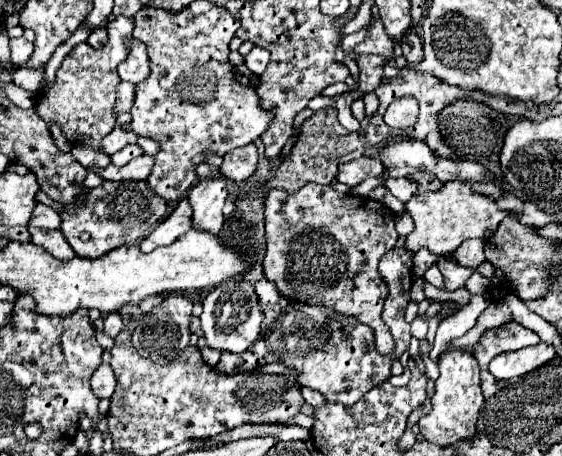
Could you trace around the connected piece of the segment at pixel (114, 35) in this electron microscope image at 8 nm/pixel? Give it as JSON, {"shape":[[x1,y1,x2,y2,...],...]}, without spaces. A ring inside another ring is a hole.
{"shape":[[116,16,116,20,112,20,106,26,108,44,104,48,96,50,86,42,78,44,62,62,62,68,56,74,56,84,50,90,48,98,40,98,36,102,36,112,40,114,40,118,44,118,46,122,58,122,70,144,80,144,80,146,86,144,92,150,102,152,102,138,114,130,114,124,116,124,114,104,118,98,116,88,120,84,116,66,128,54,126,46,124,46,124,38,132,36,132,28,134,28,132,18],[76,50,80,50,80,62,78,62,80,66,68,60],[76,92,80,92,80,98,74,98],[50,96,54,96,54,98,50,98]]}

